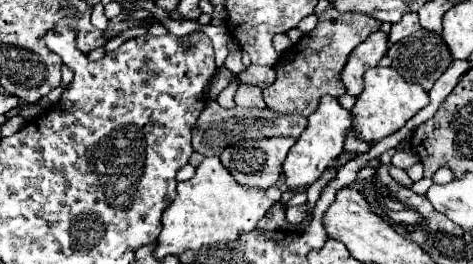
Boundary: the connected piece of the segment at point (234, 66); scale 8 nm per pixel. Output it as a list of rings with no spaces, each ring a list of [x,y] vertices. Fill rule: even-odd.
[[[236,50],[236,52],[230,52],[230,54],[228,54],[228,58],[226,58],[226,62],[224,62],[224,66],[226,66],[230,72],[234,72],[234,74],[240,74],[240,72],[244,70],[244,66],[242,66],[242,60],[240,60],[240,50]]]

